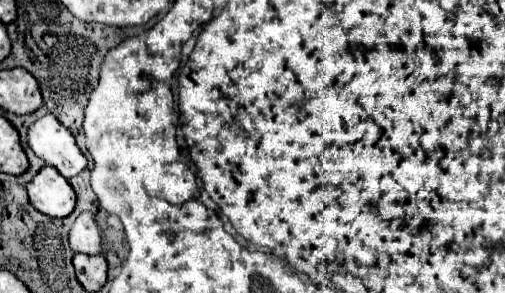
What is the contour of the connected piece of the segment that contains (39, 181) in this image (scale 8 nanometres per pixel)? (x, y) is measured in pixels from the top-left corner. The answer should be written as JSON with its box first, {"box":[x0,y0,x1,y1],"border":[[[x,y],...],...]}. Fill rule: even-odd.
{"box":[26,166,76,218],"border":[[[44,166],[26,186],[26,190],[30,204],[52,218],[66,218],[76,206],[76,194],[70,182],[50,166]]]}

